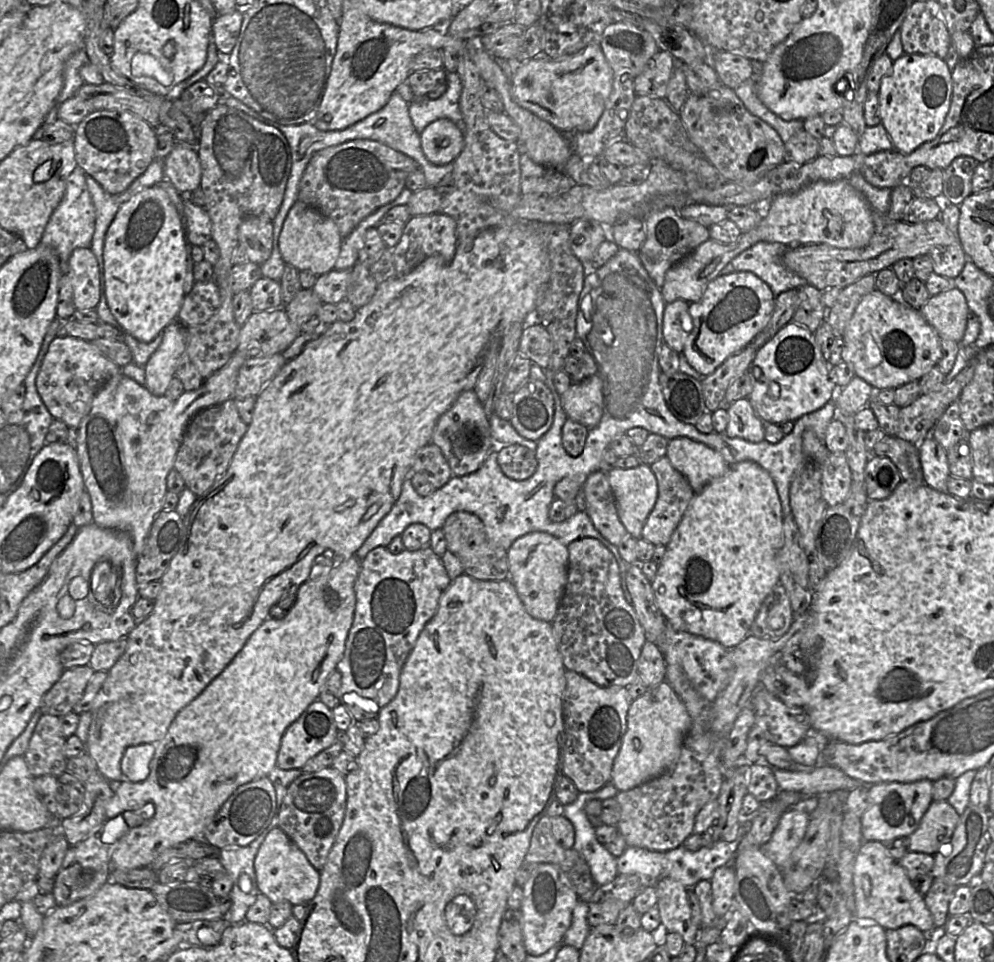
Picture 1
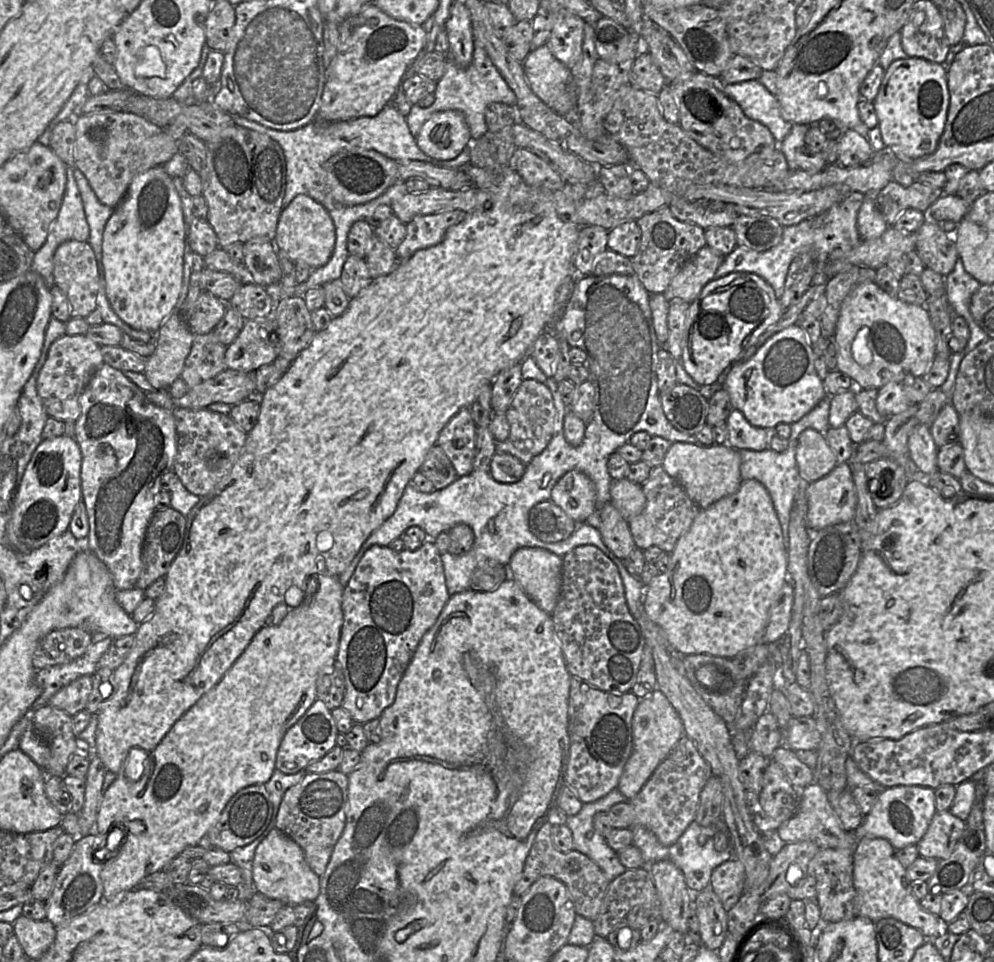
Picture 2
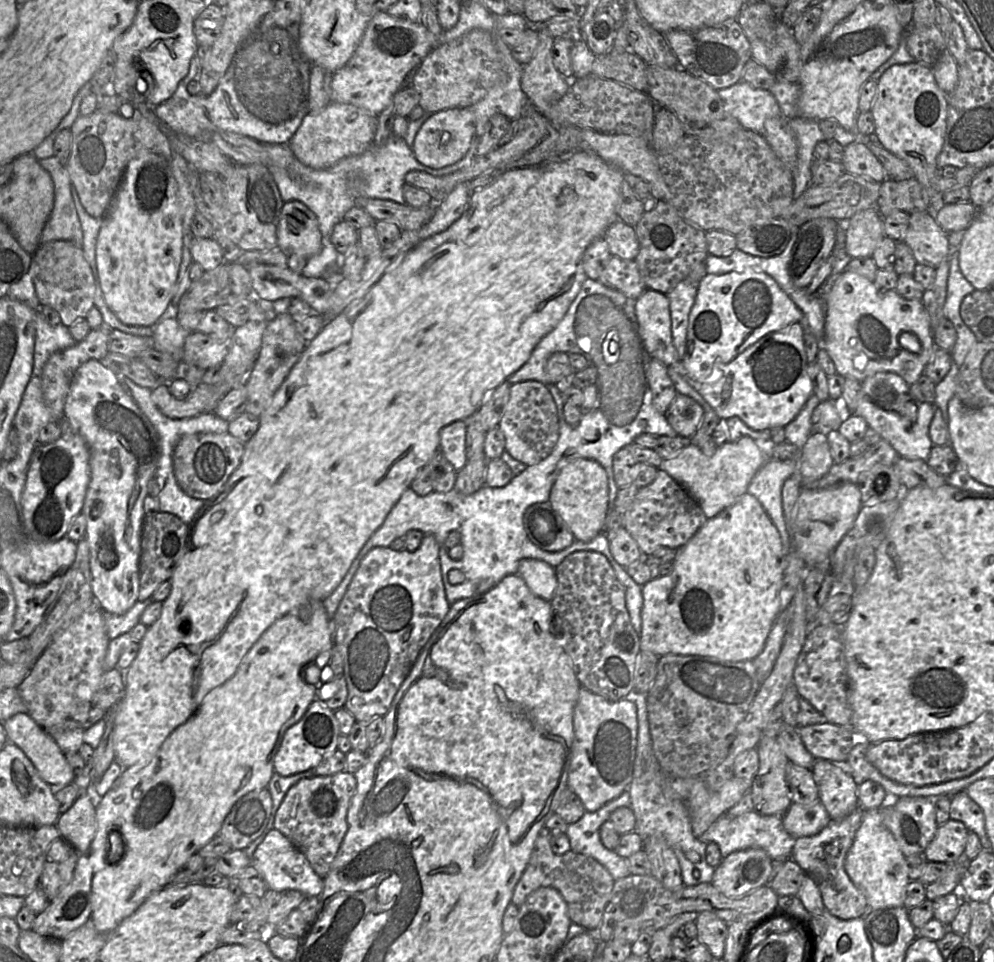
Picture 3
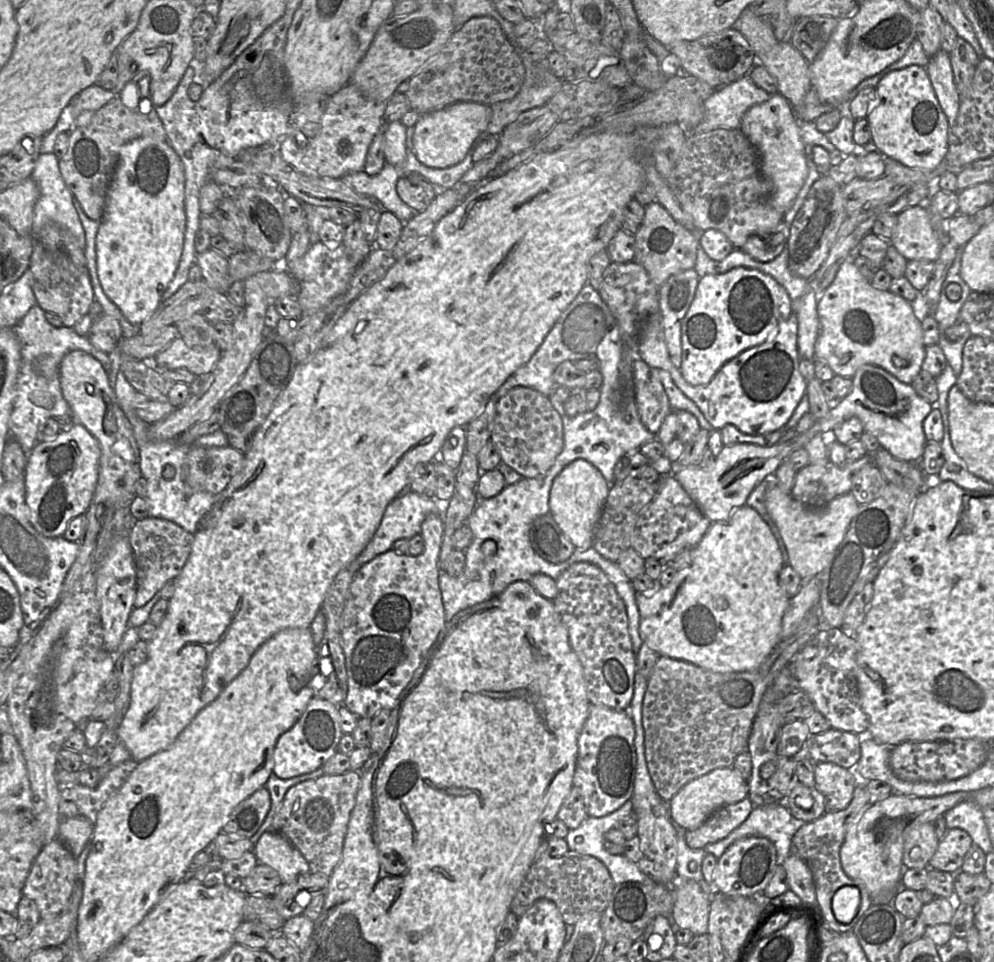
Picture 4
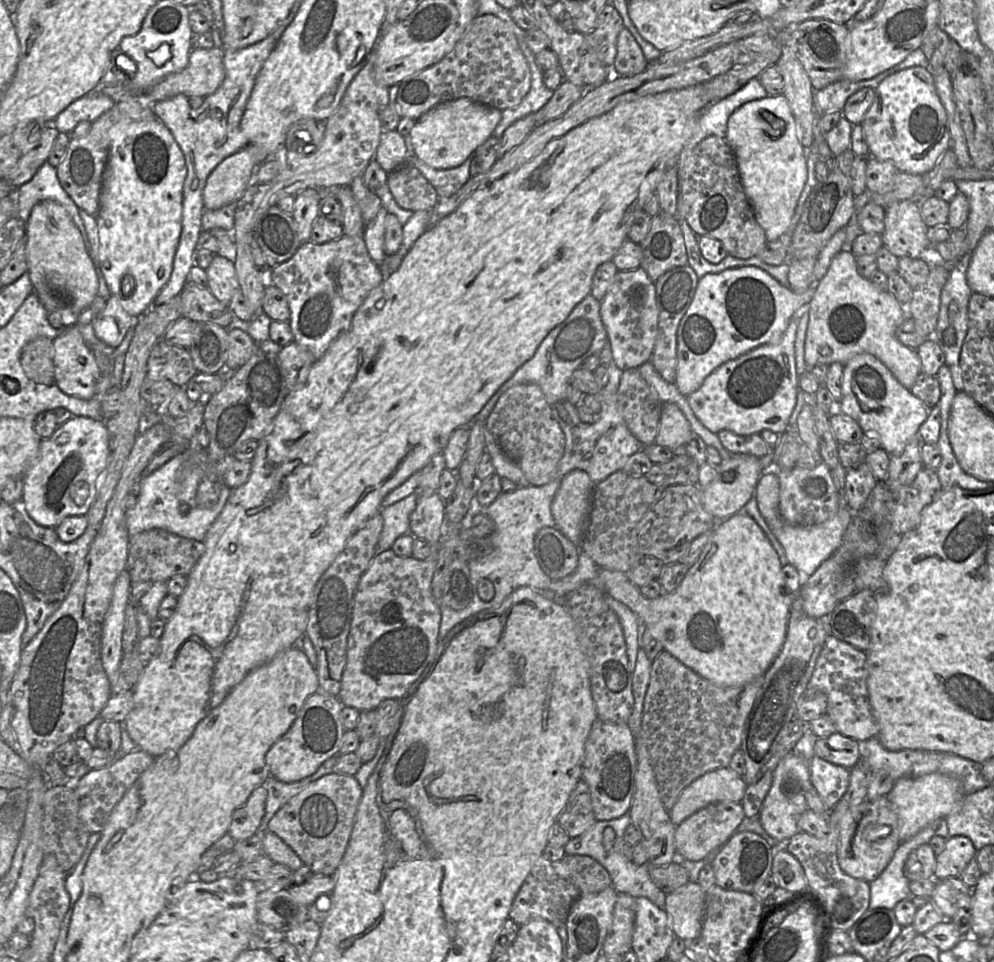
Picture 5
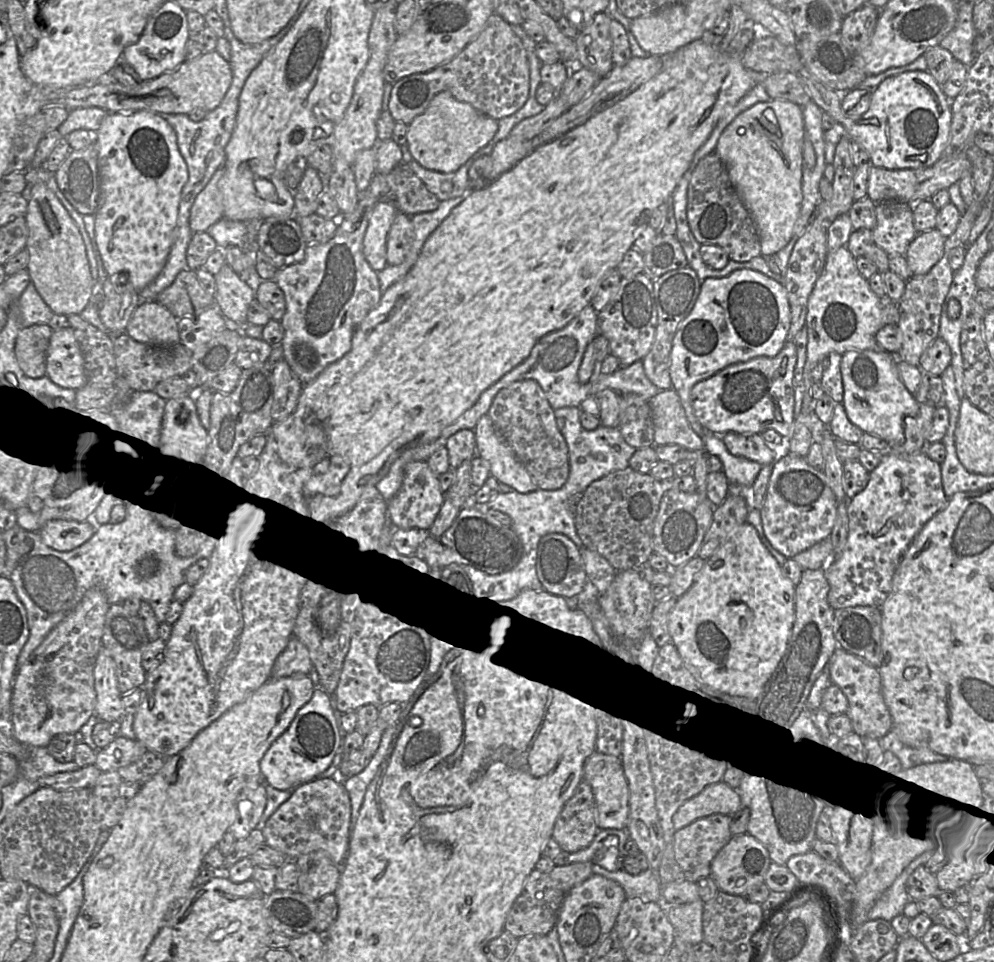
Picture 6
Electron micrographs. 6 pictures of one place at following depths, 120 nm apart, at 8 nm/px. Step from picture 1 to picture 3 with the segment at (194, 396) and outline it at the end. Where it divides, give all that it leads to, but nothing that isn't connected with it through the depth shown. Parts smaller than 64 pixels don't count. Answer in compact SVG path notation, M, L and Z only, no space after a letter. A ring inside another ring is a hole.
M89 360L77 369L66 398L64 417L70 421L74 432L84 439L89 450L90 482L81 512L86 518L92 591L103 612L122 615L138 600L141 534L146 515L143 504L161 455L160 438L150 420L118 382L115 373L101 360Z

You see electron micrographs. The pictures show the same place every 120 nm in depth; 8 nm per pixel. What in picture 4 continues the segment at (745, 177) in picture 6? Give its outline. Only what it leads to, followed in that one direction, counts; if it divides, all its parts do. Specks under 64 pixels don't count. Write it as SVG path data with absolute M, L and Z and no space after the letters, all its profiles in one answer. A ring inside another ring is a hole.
M773 94L766 102L754 105L745 112L740 130L759 154L760 172L771 183L772 205L786 213L808 175L805 146L793 108L781 94Z

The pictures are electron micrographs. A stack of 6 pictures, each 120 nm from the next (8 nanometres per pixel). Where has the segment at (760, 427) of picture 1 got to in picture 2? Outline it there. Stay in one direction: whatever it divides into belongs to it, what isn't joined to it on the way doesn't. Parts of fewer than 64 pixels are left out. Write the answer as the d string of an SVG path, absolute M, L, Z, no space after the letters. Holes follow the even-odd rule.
M732 410L726 419L728 427L728 445L736 450L749 449L763 451L768 448L774 429L764 429L751 425L743 413Z

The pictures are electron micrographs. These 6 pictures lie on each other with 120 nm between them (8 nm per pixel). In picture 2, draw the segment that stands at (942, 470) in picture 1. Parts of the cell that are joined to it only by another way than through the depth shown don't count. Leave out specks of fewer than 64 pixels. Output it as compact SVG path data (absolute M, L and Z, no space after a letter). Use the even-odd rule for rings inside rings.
M918 425L912 430L908 438L908 454L922 473L931 475L939 470L938 449L929 427Z

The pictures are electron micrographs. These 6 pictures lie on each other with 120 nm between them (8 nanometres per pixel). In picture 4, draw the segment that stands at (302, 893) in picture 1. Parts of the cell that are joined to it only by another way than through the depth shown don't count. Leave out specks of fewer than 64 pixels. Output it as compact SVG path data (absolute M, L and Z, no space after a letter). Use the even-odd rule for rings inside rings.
M266 831L254 846L258 864L270 866L276 870L282 883L294 882L299 876L310 872L308 862L301 852L281 833Z

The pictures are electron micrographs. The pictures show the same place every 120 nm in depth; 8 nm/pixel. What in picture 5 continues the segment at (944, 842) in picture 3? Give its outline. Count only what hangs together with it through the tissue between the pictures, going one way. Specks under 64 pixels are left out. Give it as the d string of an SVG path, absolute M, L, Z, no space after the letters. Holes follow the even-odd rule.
M950 836L944 850L936 856L934 879L943 881L950 877L960 877L967 864L976 858L977 850L965 836Z

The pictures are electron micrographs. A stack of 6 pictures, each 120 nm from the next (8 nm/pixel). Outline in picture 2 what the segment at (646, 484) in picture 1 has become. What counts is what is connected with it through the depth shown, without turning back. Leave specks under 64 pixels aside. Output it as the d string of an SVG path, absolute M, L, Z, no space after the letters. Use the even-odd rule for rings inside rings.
M628 478L613 480L610 492L611 503L627 522L639 515L645 508L646 496L642 485Z

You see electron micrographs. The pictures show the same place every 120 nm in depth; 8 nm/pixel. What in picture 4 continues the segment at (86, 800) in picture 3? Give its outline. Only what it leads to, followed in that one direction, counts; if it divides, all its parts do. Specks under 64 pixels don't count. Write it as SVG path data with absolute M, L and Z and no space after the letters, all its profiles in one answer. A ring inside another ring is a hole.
M78 815L71 818L62 818L59 823L58 837L77 858L86 844L91 842L93 832L94 824L85 816Z

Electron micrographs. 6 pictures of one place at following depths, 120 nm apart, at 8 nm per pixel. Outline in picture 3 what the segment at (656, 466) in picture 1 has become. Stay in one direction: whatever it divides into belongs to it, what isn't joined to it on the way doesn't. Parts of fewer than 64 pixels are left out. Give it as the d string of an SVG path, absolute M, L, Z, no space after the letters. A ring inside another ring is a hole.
M658 468L655 480L638 490L624 515L623 526L644 556L659 547L678 549L702 527L707 518L695 499L667 472Z

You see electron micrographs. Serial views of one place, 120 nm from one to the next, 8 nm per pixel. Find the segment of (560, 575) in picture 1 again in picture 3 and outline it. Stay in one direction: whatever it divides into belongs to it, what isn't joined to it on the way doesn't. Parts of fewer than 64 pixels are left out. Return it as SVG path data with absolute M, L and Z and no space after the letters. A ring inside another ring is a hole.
M525 558L519 562L517 574L536 596L551 602L557 588L554 567L542 560Z

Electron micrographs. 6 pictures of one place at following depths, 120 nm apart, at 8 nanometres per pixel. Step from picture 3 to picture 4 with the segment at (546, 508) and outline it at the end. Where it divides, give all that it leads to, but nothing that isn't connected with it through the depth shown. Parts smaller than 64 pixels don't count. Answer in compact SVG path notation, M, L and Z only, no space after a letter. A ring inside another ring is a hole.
M550 513L536 518L530 527L534 551L550 563L562 563L570 558L575 546L559 528Z

